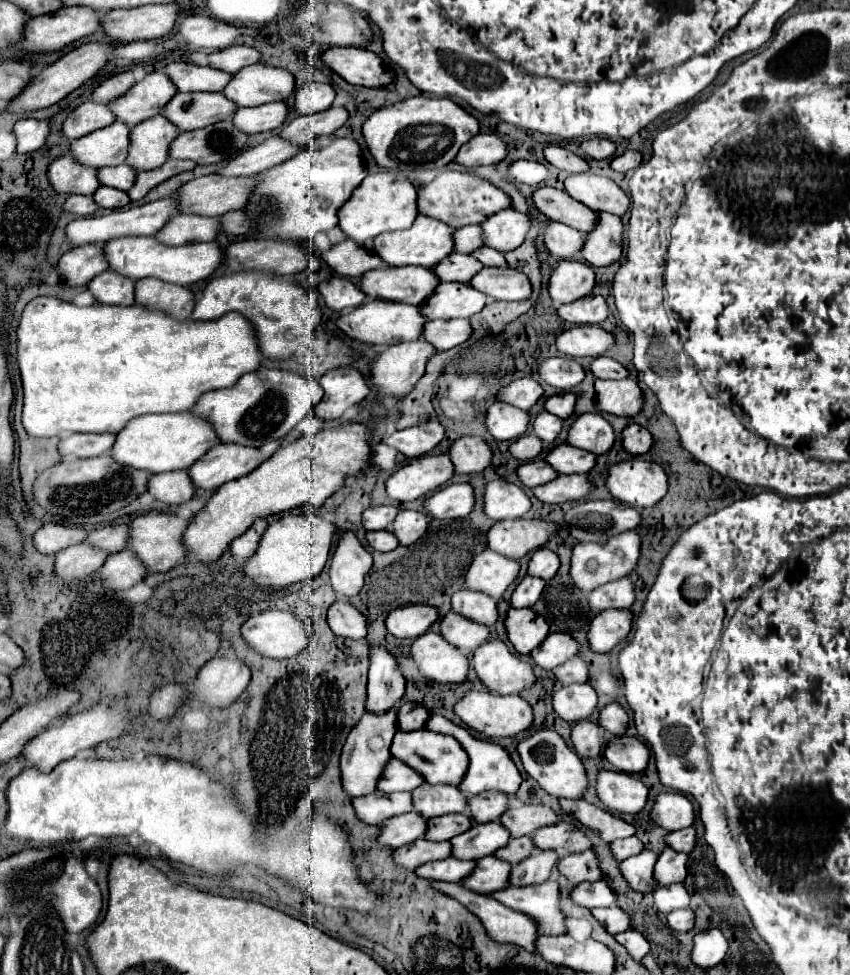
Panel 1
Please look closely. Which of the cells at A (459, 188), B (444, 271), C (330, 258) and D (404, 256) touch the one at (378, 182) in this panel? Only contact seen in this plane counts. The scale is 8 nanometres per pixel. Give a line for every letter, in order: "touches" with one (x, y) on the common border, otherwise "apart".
A: touches (416, 199)
B: apart
C: touches (355, 241)
D: touches (398, 229)

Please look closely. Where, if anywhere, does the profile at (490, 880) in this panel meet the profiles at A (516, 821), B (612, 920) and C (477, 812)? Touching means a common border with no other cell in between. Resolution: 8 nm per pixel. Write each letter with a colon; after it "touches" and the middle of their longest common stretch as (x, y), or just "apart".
A: apart
B: apart
C: apart

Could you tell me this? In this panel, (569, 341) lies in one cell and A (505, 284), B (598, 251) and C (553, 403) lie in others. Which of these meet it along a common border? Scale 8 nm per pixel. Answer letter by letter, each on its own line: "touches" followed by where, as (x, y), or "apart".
A: apart
B: apart
C: apart

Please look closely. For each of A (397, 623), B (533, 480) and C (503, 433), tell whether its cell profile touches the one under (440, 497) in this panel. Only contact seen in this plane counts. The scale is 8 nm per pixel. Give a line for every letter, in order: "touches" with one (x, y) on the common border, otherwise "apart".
A: apart
B: apart
C: apart

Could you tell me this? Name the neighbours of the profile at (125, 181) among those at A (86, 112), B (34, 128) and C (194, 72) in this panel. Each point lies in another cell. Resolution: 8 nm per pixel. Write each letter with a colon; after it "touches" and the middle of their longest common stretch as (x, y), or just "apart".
A: apart
B: apart
C: apart

